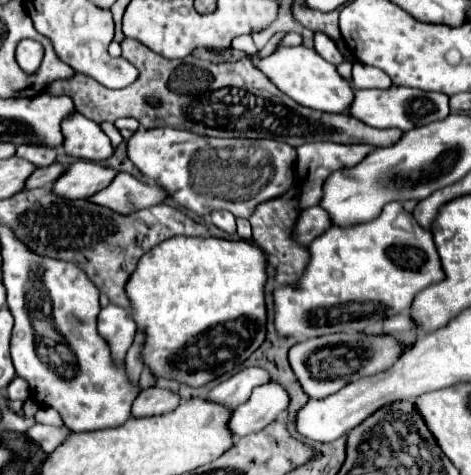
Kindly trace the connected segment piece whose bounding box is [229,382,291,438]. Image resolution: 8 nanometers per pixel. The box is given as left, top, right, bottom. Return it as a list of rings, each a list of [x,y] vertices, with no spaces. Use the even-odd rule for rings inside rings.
[[[269,382],[257,386],[251,398],[245,404],[239,404],[231,416],[229,428],[233,436],[241,438],[251,432],[259,432],[261,428],[277,420],[281,414],[285,414],[289,402],[291,402],[289,392],[281,384]]]

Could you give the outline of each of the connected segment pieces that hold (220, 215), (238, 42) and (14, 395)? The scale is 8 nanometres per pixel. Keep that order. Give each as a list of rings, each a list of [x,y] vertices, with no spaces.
[[[213,210],[211,220],[217,228],[221,228],[227,234],[235,234],[235,216],[227,210]]]
[[[242,35],[234,38],[231,47],[244,51],[247,55],[256,55],[258,53],[258,49],[250,35]]]
[[[15,376],[7,388],[7,394],[9,394],[9,400],[27,400],[29,398],[29,384],[25,384],[25,380]]]

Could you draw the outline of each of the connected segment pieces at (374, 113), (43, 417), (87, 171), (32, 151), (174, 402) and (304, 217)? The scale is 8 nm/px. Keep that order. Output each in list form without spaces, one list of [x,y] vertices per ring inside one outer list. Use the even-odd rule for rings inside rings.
[[[391,86],[387,90],[355,90],[353,94],[355,98],[347,114],[373,128],[399,128],[401,132],[409,132],[413,128],[419,128],[449,116],[449,98],[441,92],[423,92],[417,88]]]
[[[41,406],[41,408],[37,410],[35,418],[37,418],[37,422],[41,422],[41,424],[53,424],[53,426],[61,426],[61,424],[63,424],[63,422],[61,422],[61,416],[59,416],[53,408],[45,408],[45,406]]]
[[[77,160],[69,164],[67,172],[53,184],[53,192],[63,198],[91,198],[101,188],[107,188],[117,176],[117,170],[97,162]]]
[[[21,144],[17,146],[17,156],[27,158],[29,162],[33,162],[37,168],[41,166],[49,166],[55,162],[57,150],[55,148],[45,148],[45,144],[37,146],[37,144]]]
[[[151,386],[151,388],[143,390],[137,396],[137,400],[133,402],[133,416],[141,418],[141,416],[165,414],[165,412],[175,410],[179,404],[181,404],[181,396],[177,392]]]
[[[313,206],[301,212],[297,224],[295,224],[295,240],[303,246],[309,246],[311,240],[321,236],[321,232],[329,230],[333,222],[329,220],[329,212],[325,212],[321,206]]]

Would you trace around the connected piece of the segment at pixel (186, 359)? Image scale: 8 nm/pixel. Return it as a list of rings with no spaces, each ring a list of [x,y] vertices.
[[[173,236],[161,244],[157,244],[151,252],[147,252],[141,260],[137,270],[127,282],[127,296],[131,298],[131,314],[137,322],[139,328],[145,330],[147,342],[143,348],[143,362],[149,364],[155,376],[163,378],[173,378],[179,380],[181,384],[189,386],[205,386],[217,376],[231,372],[235,366],[243,364],[263,342],[267,336],[267,306],[265,306],[265,282],[267,282],[267,254],[257,246],[247,240],[227,240],[227,238],[217,238],[217,236]]]

